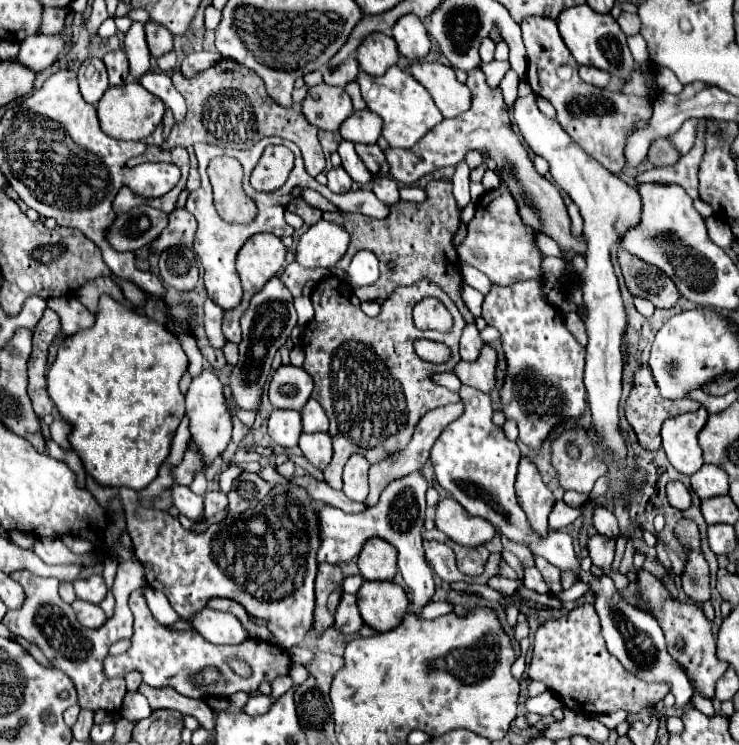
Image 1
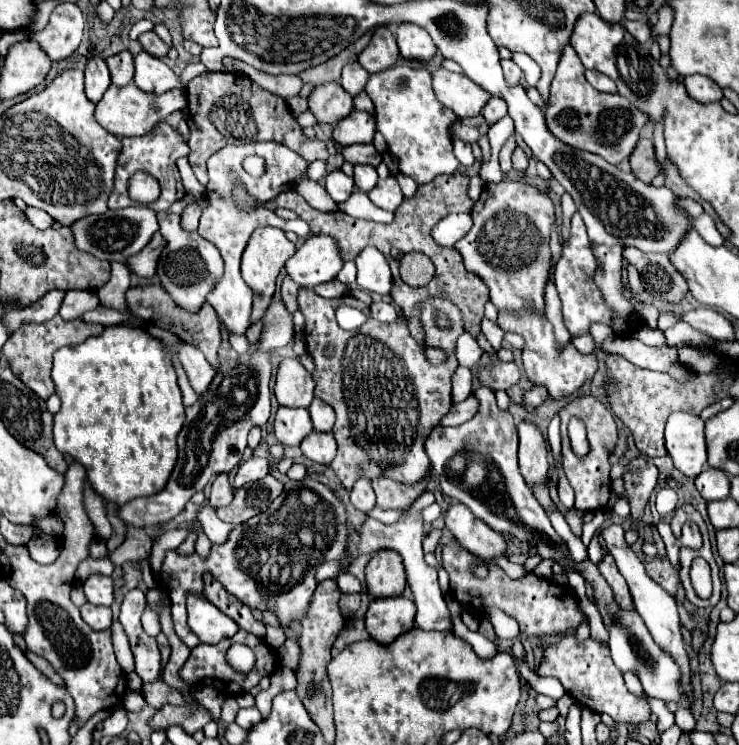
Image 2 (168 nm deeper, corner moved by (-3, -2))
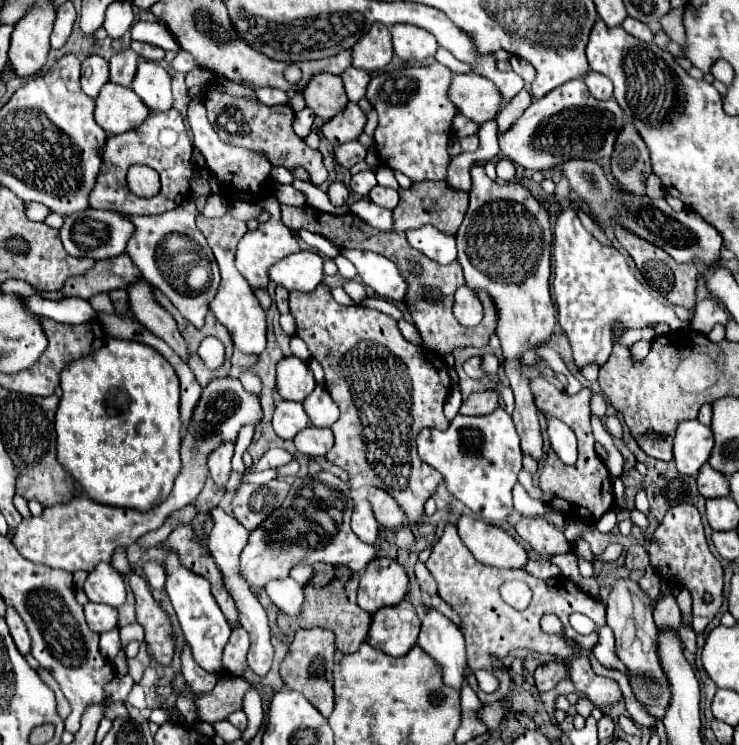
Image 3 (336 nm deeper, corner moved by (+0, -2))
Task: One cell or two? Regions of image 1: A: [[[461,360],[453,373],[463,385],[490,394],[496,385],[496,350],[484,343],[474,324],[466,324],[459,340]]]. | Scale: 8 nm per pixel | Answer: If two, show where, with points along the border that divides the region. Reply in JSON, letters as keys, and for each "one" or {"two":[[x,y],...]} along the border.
{"A":{"two":[[486,343],[473,361],[461,360]]}}

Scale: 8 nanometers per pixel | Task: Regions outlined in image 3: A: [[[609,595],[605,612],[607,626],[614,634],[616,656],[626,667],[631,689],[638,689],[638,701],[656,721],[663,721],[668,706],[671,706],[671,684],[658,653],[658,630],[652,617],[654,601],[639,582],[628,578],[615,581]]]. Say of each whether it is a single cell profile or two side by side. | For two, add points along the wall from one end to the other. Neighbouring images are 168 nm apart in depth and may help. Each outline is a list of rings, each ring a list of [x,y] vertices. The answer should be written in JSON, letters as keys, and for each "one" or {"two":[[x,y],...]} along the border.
{"A":"one"}

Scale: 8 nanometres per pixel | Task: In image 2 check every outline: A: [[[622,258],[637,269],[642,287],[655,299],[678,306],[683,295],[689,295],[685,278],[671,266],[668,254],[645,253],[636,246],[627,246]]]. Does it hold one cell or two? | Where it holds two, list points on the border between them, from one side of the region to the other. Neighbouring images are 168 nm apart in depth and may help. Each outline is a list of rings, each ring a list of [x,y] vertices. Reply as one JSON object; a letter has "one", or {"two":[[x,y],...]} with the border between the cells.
{"A":"one"}

